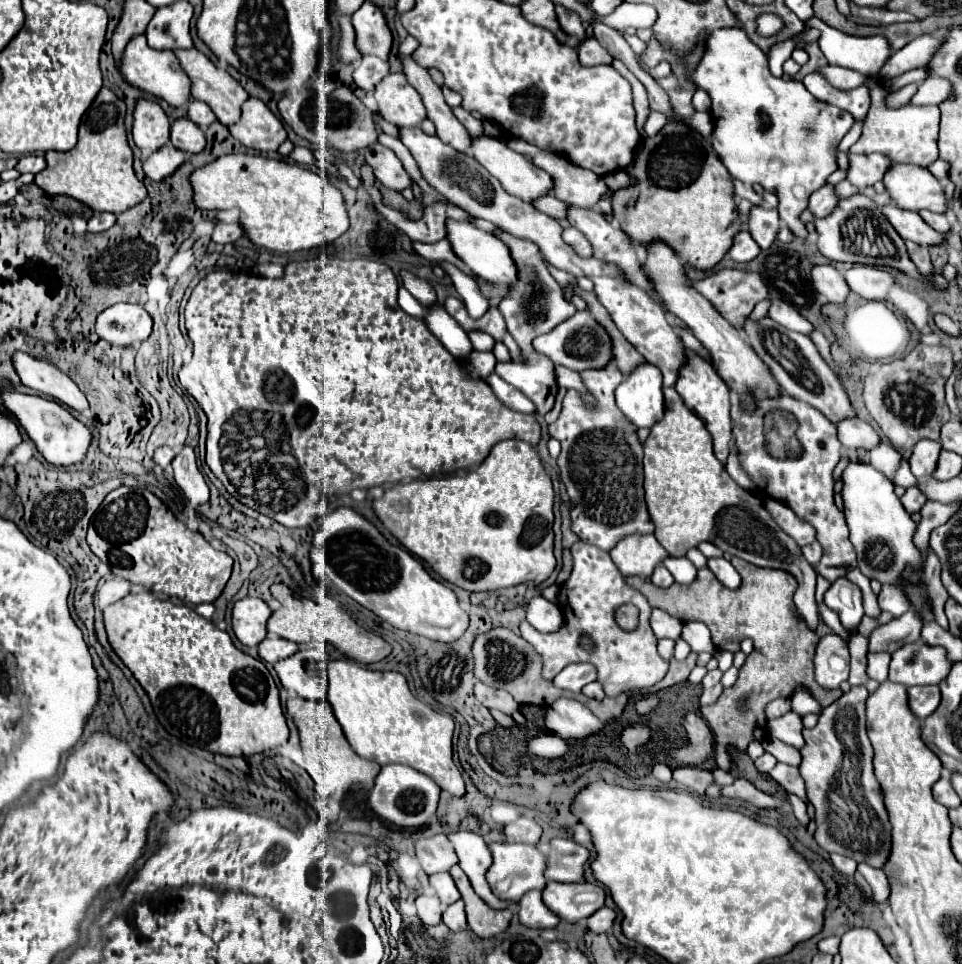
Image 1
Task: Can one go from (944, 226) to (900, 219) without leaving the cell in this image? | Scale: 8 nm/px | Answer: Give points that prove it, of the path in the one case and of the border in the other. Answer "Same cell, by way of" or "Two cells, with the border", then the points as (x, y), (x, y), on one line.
Two cells, with the border (918, 212), (918, 215), (922, 217), (925, 224), (928, 224), (932, 229), (944, 235)

